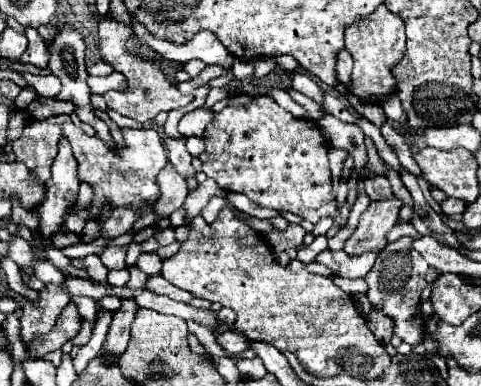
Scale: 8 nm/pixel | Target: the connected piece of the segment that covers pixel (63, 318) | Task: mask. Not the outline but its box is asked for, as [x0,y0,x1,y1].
[28,303,80,359]

